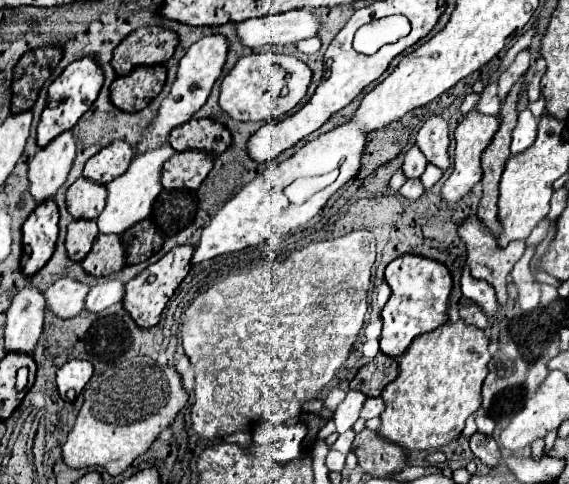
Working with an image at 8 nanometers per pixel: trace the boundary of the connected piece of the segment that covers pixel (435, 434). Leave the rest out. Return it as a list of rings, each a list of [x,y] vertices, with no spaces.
[[[462,320],[454,324],[444,324],[428,334],[418,336],[408,346],[408,350],[400,356],[398,378],[392,384],[388,384],[388,388],[384,388],[382,392],[386,410],[380,416],[382,424],[378,434],[384,440],[398,444],[406,450],[428,450],[452,442],[464,430],[466,418],[472,416],[482,404],[480,388],[488,374],[488,366],[486,366],[488,362],[490,362],[490,354],[488,354],[486,332],[474,326],[466,326]]]

